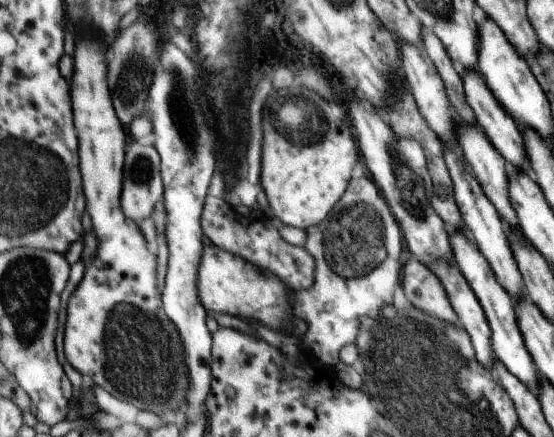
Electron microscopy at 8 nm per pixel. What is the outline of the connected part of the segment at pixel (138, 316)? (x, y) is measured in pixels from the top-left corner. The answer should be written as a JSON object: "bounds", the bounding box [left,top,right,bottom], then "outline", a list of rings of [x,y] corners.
{"bounds":[64,37,190,418],"outline":[[[98,37],[78,39],[76,47],[76,75],[72,83],[72,105],[76,113],[76,129],[80,133],[80,155],[84,157],[84,189],[88,189],[88,211],[100,239],[96,261],[88,267],[86,279],[76,289],[67,304],[67,322],[64,330],[65,358],[91,384],[100,385],[118,400],[125,400],[138,410],[156,413],[163,418],[175,411],[187,412],[186,391],[190,387],[186,357],[182,349],[180,331],[164,311],[163,298],[158,291],[158,259],[148,249],[144,235],[132,219],[126,219],[120,195],[126,161],[126,133],[122,121],[112,105],[108,89],[108,59],[106,43]]]}

